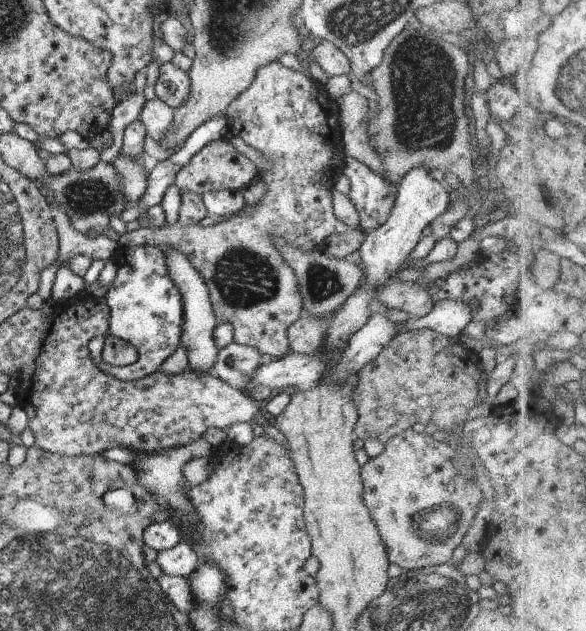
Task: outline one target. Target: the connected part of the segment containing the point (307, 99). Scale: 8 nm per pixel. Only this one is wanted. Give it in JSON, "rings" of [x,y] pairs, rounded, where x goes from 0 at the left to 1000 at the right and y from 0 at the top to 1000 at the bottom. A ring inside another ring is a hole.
{"rings":[[[473,95],[462,97],[454,103],[444,105],[433,117],[432,127],[428,133],[415,144],[398,162],[391,163],[391,168],[384,174],[384,190],[387,190],[389,209],[391,216],[408,216],[411,222],[418,228],[428,231],[435,238],[440,238],[449,244],[449,247],[456,249],[459,255],[462,255],[462,268],[457,273],[440,273],[439,285],[449,285],[456,293],[456,304],[449,314],[445,314],[445,322],[439,328],[425,326],[427,342],[398,342],[398,345],[391,345],[374,355],[367,355],[363,358],[353,360],[340,360],[333,357],[309,357],[305,352],[285,357],[278,355],[275,360],[241,360],[239,363],[213,368],[200,382],[200,390],[222,391],[222,390],[271,390],[276,387],[282,391],[295,391],[300,393],[311,404],[316,404],[316,409],[326,417],[328,423],[333,423],[333,428],[341,434],[341,441],[348,444],[348,448],[355,456],[355,468],[358,472],[358,480],[362,485],[362,493],[365,494],[365,501],[374,509],[384,509],[396,517],[398,532],[396,539],[401,544],[411,544],[413,547],[425,547],[427,550],[437,552],[454,569],[473,569],[481,563],[486,563],[493,558],[490,548],[490,534],[488,523],[490,518],[507,507],[507,502],[517,494],[515,482],[512,474],[512,466],[505,452],[503,436],[498,433],[497,425],[490,422],[483,415],[483,410],[478,407],[478,403],[471,398],[471,393],[464,388],[466,379],[483,379],[491,385],[497,385],[507,395],[517,395],[519,398],[527,398],[536,393],[538,387],[541,387],[546,380],[549,380],[555,374],[565,372],[567,369],[587,369],[596,365],[596,360],[580,349],[575,349],[567,338],[567,323],[565,323],[565,300],[555,300],[546,295],[543,290],[534,292],[534,281],[543,273],[553,271],[561,266],[565,271],[570,271],[578,260],[582,260],[582,222],[580,222],[580,209],[577,200],[577,187],[575,187],[575,171],[572,171],[572,162],[568,158],[561,158],[558,155],[558,149],[548,143],[548,136],[544,136],[544,143],[541,143],[541,136],[534,133],[531,124],[524,124],[517,116],[502,113],[498,109],[491,109],[490,106],[480,103]]]}

